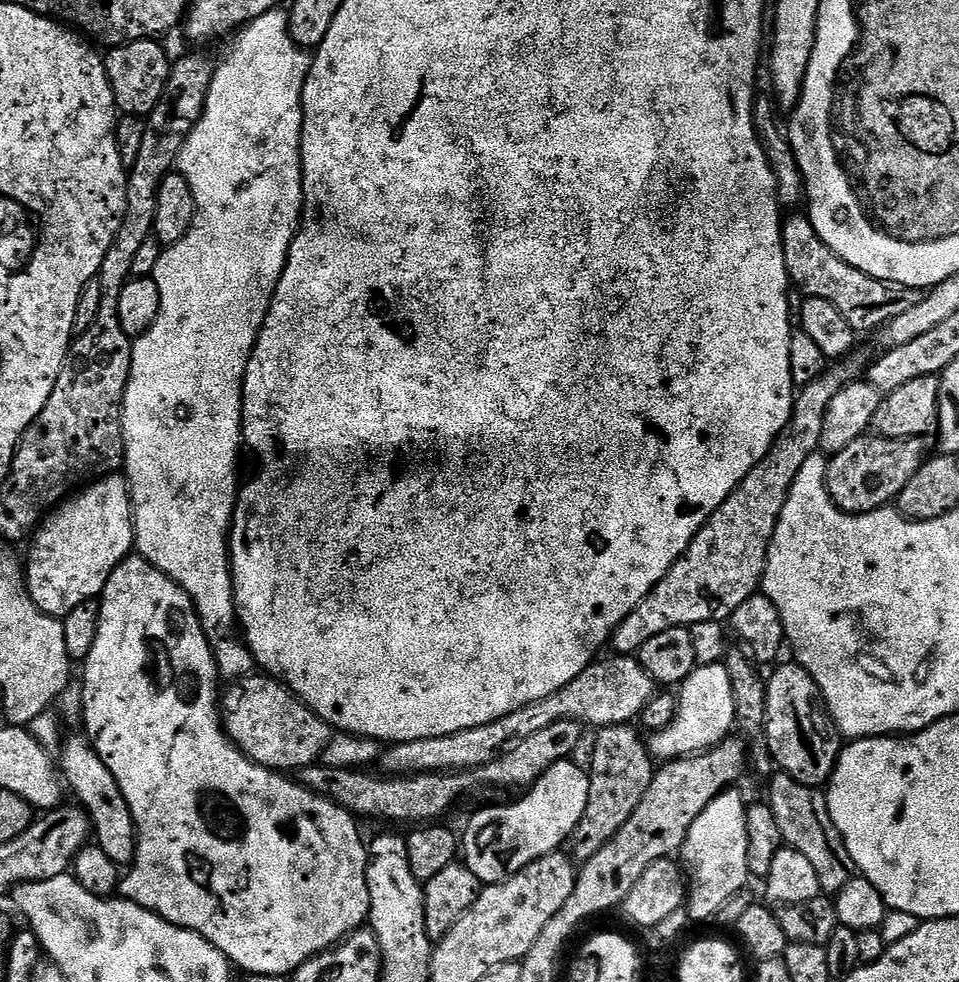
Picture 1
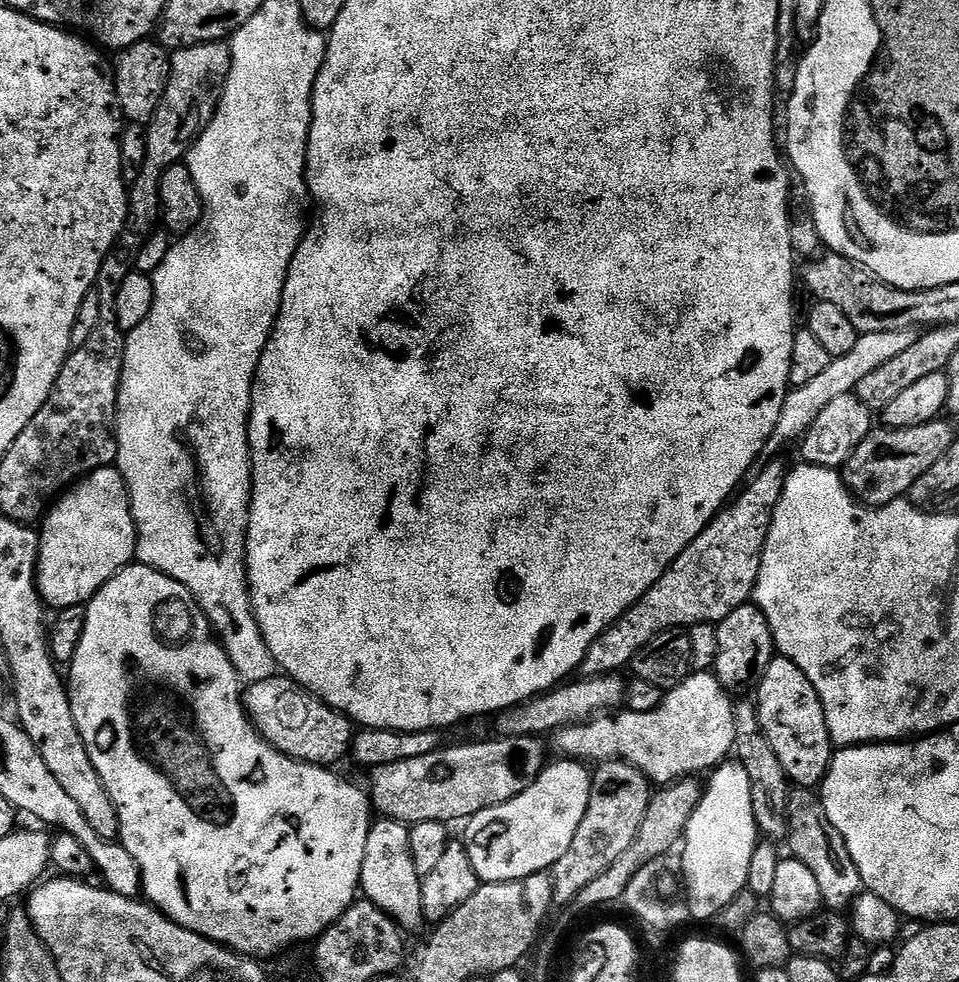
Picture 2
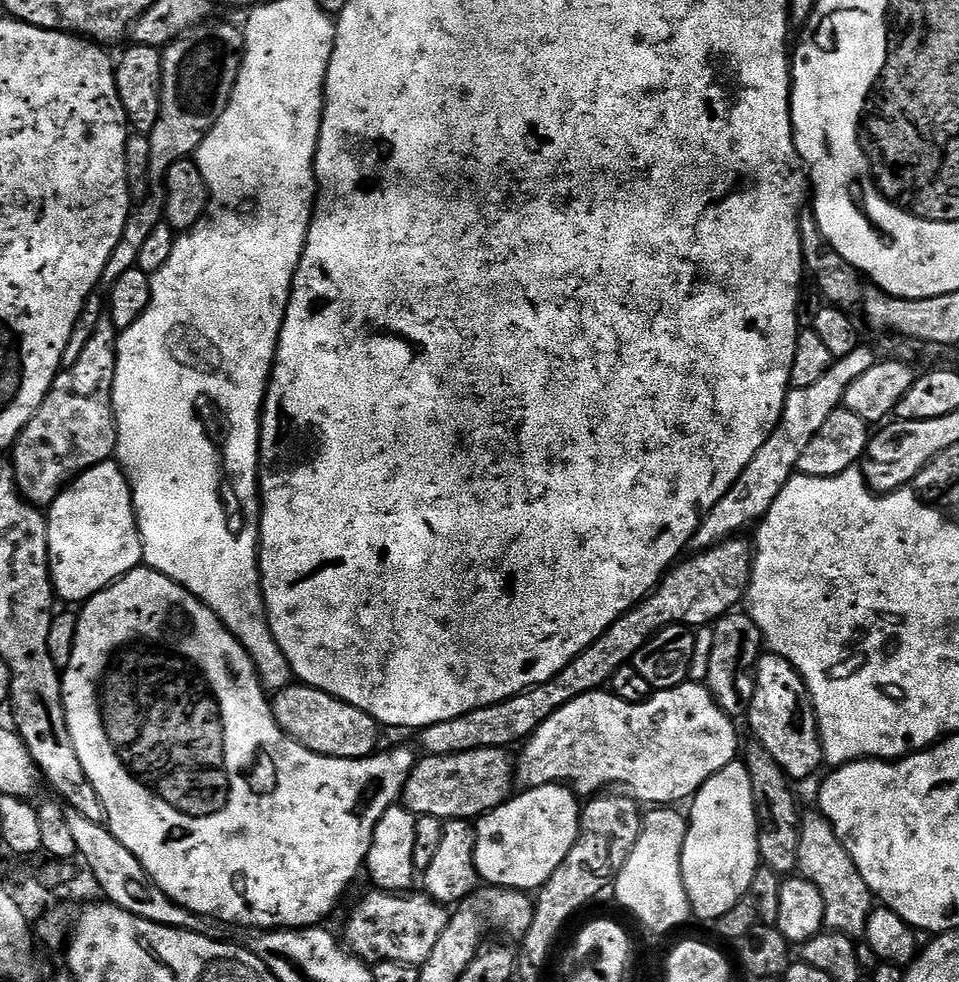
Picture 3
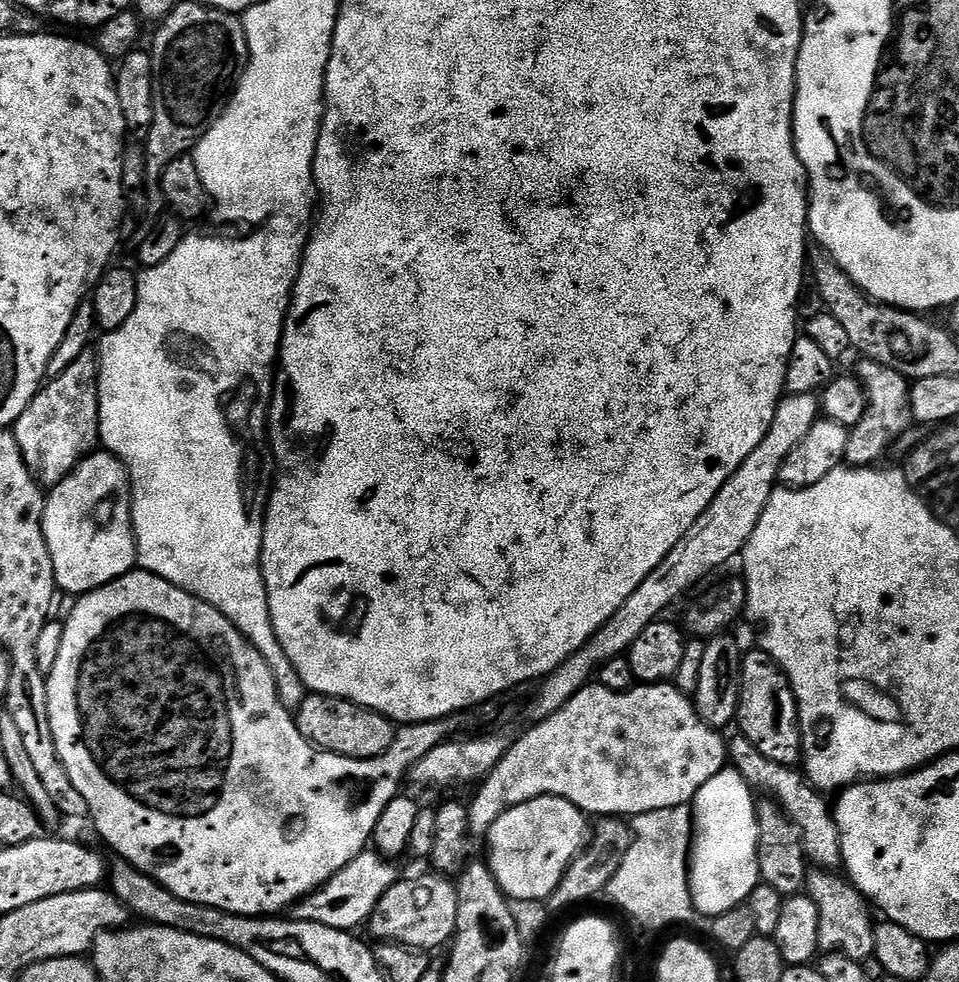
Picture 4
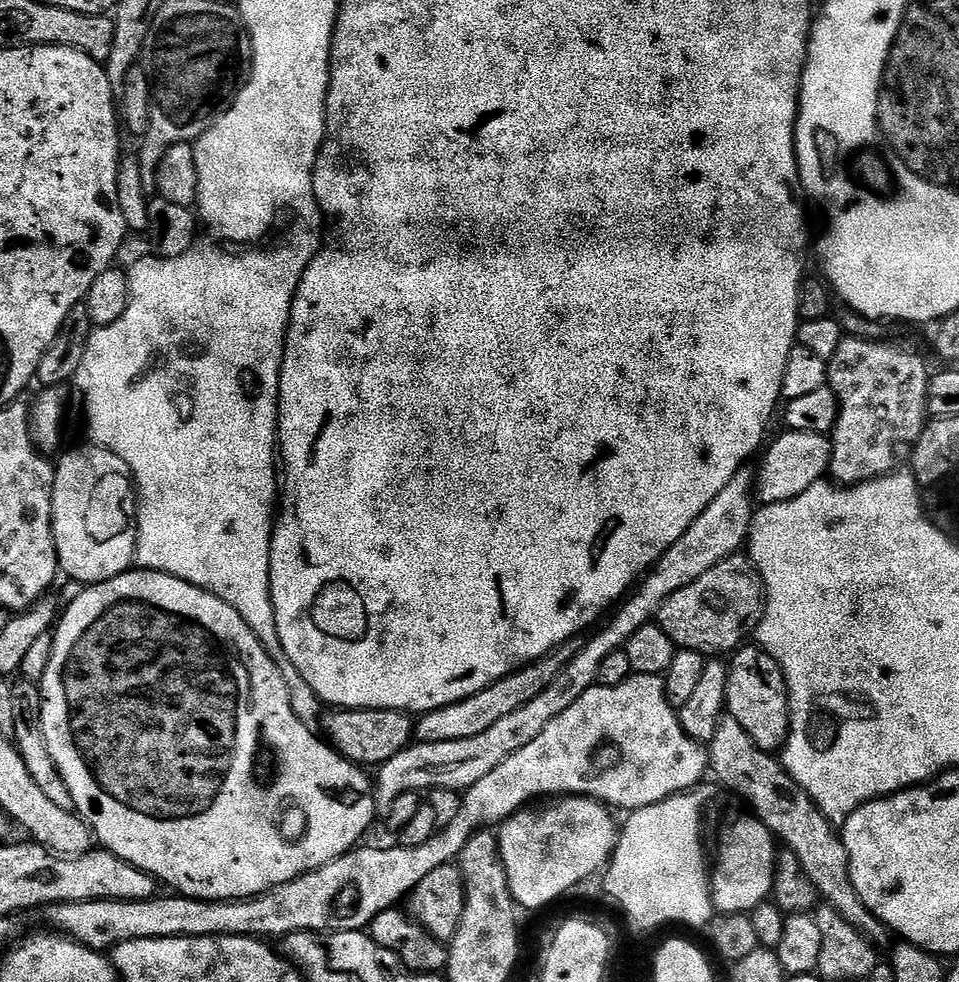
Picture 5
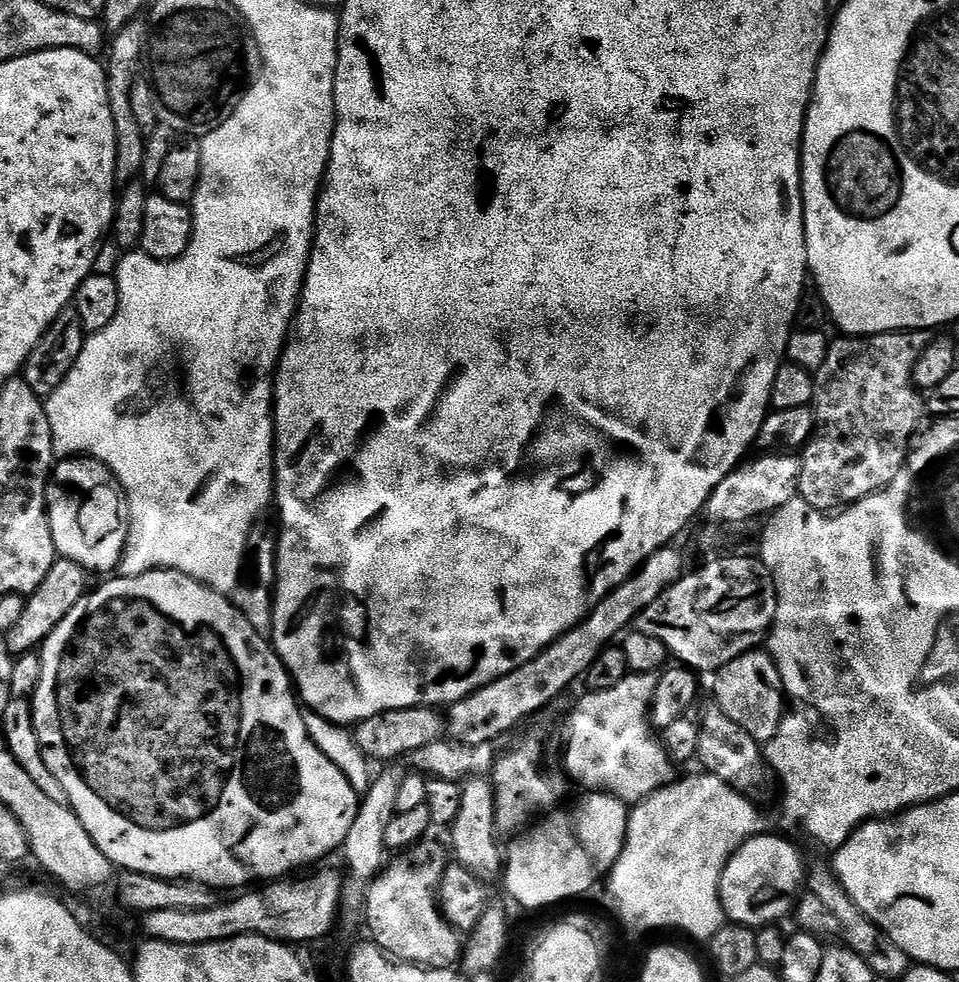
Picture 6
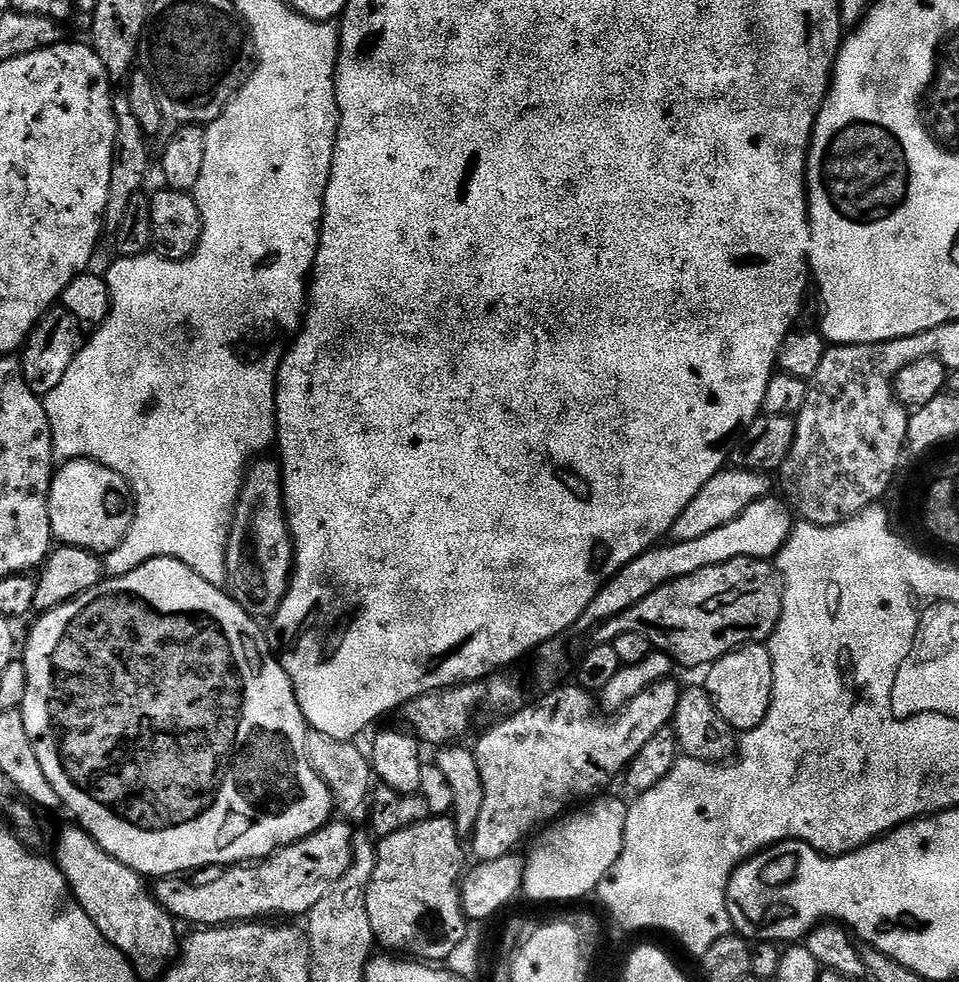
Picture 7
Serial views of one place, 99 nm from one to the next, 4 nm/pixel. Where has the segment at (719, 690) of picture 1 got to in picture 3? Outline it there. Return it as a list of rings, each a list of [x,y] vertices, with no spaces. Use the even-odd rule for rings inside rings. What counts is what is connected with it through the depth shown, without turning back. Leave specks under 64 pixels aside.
[[[685,682],[676,688],[662,688],[653,691],[652,695],[641,702],[641,704],[622,702],[622,698],[612,695],[607,690],[582,694],[578,698],[566,702],[566,706],[554,710],[554,714],[550,714],[550,718],[546,718],[546,722],[542,722],[542,726],[538,726],[532,732],[532,735],[523,741],[522,747],[519,749],[519,751],[521,750],[520,760],[518,756],[514,764],[514,780],[521,789],[541,788],[547,784],[562,784],[571,788],[577,797],[580,798],[591,798],[601,790],[608,790],[613,786],[619,786],[621,789],[626,790],[627,795],[631,796],[633,800],[639,802],[641,805],[676,806],[679,805],[679,800],[684,800],[684,802],[691,801],[692,797],[696,795],[696,791],[710,778],[714,778],[714,774],[718,774],[718,770],[722,770],[722,766],[730,766],[730,762],[737,759],[736,728],[732,724],[735,724],[733,717],[726,715],[718,707],[712,696],[708,693],[707,687],[700,682]]]

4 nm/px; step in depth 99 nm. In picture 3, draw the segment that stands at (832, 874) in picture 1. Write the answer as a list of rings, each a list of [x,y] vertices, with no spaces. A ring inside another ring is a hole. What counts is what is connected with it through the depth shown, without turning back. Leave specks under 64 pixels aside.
[[[819,811],[805,815],[800,821],[800,837],[798,838],[799,875],[805,880],[814,882],[818,894],[822,894],[824,903],[824,927],[829,932],[837,932],[853,938],[863,937],[868,916],[874,907],[874,897],[870,886],[858,874],[858,866],[850,858],[846,846],[836,837],[832,823]]]

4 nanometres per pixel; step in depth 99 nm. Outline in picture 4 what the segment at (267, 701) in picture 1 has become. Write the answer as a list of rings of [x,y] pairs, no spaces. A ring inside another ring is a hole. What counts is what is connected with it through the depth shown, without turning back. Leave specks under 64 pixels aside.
[[[315,694],[305,695],[294,719],[302,738],[309,740],[315,748],[355,760],[369,760],[386,754],[394,742],[397,730],[393,721],[374,710],[342,698]]]

